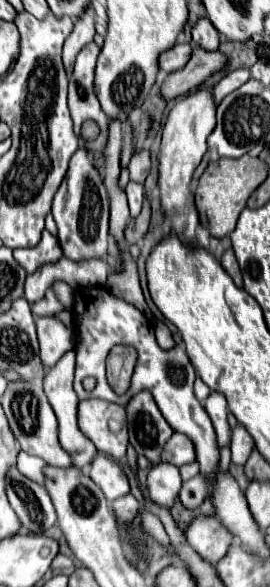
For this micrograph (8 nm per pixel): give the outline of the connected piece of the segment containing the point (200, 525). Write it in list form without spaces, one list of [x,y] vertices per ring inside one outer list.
[[[196,515],[186,525],[186,539],[196,553],[200,553],[208,563],[216,563],[220,555],[234,541],[230,531],[212,515]]]

